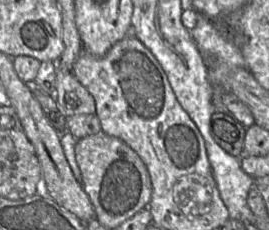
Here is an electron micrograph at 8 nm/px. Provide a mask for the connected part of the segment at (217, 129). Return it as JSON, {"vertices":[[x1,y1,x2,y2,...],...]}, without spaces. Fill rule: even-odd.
{"vertices":[[214,112,210,132,214,141,229,155,241,158,246,127,230,113]]}

